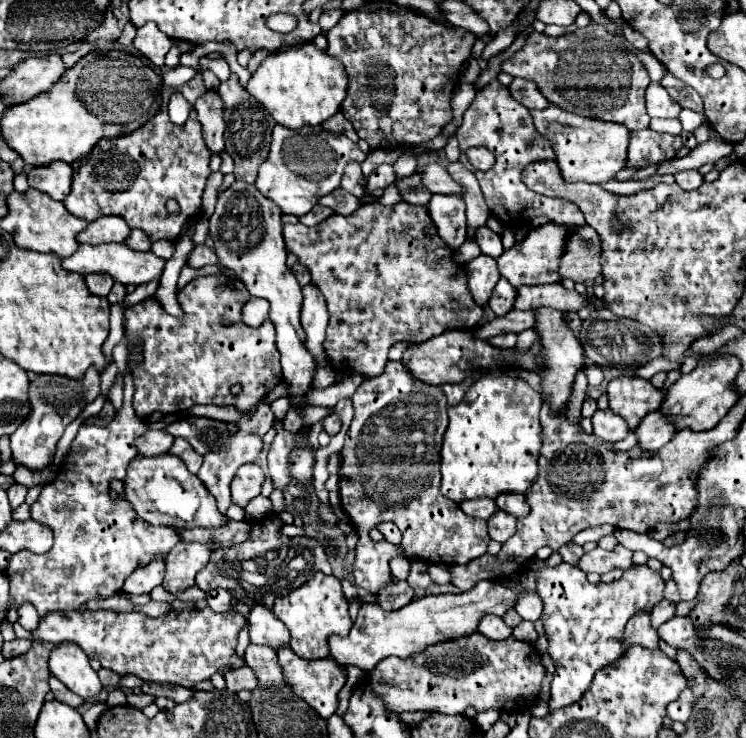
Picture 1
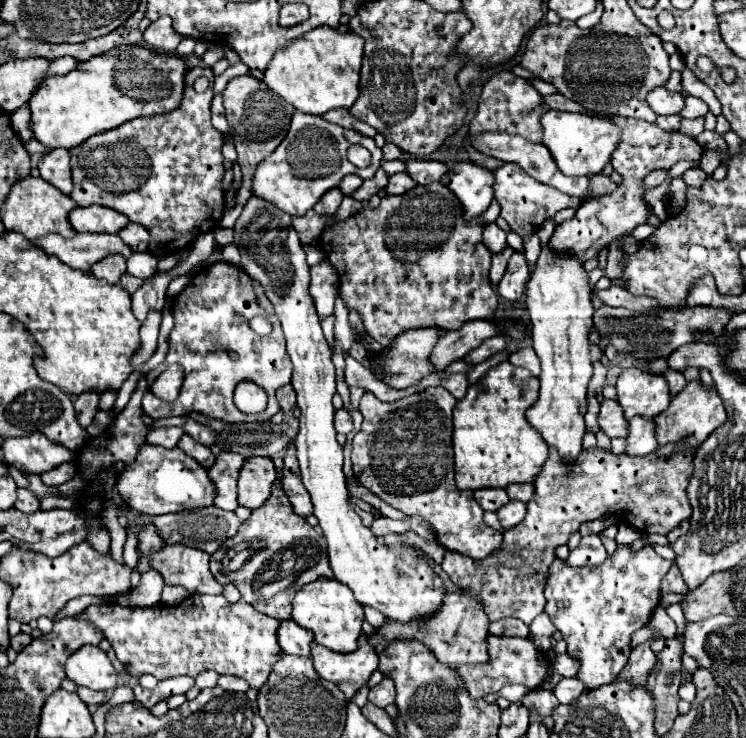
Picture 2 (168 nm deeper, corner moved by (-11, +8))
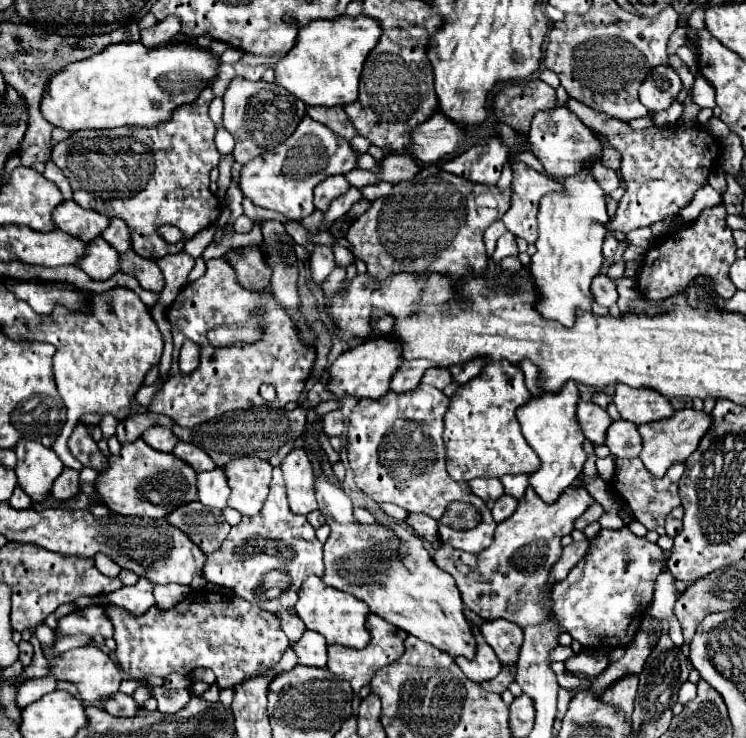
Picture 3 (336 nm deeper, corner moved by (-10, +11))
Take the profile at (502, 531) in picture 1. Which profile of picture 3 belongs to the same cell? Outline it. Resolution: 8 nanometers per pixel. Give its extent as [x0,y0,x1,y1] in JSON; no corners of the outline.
[491,495,519,523]

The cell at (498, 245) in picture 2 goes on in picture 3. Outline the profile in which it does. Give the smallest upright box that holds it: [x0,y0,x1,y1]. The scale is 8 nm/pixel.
[483,221,507,257]

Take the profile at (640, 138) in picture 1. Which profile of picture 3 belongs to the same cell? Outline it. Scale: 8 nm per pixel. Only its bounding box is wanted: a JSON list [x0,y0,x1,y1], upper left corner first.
[567,97,719,233]

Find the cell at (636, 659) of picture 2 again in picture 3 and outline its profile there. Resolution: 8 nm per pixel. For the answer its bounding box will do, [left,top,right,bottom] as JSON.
[603,673,639,717]

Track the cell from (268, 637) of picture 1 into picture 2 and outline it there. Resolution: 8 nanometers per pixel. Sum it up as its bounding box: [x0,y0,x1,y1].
[278,620,312,658]

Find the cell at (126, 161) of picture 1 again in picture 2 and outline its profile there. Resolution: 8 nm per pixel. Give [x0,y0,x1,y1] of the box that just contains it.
[70,68,224,258]

